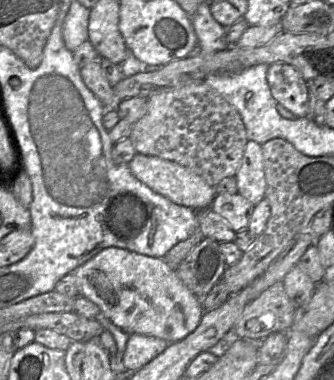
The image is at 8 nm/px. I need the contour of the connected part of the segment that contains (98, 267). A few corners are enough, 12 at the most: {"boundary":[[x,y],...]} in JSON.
{"boundary":[[109,247],[70,273],[127,333],[177,342],[202,299],[162,258]]}

